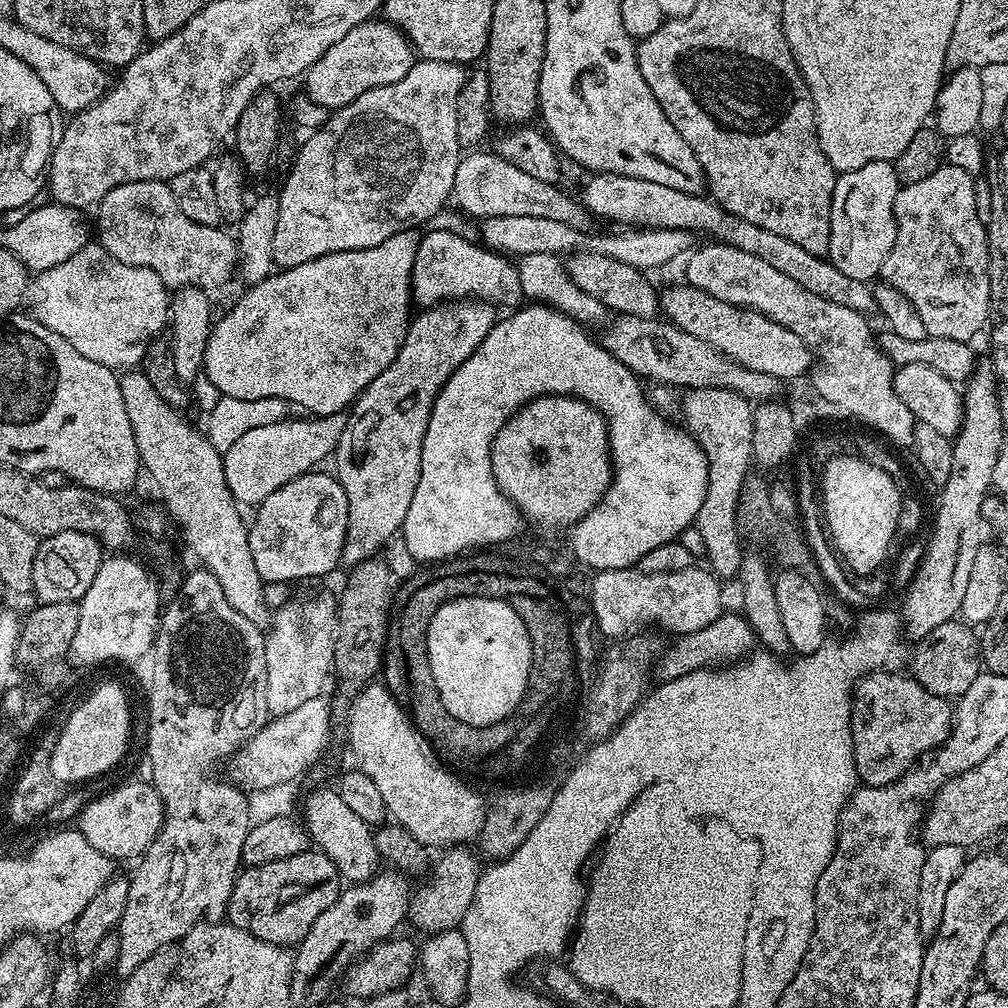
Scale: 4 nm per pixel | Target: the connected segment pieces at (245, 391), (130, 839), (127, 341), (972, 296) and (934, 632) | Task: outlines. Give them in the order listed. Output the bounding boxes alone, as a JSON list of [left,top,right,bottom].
[[203,230,418,417],[78,780,164,861],[29,242,170,370],[879,162,990,342],[912,620,982,700]]

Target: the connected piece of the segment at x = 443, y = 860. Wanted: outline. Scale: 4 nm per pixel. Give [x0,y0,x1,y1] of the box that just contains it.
[408,846,482,934]

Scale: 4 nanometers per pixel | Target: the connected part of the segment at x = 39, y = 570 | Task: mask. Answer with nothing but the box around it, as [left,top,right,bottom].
[32,532,106,604]

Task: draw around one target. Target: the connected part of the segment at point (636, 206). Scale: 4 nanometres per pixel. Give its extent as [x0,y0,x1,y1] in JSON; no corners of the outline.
[582,172,874,314]

